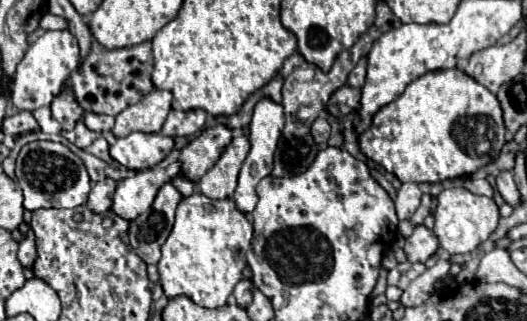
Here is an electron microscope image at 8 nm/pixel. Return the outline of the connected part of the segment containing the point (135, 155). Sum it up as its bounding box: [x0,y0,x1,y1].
[111,133,173,169]

